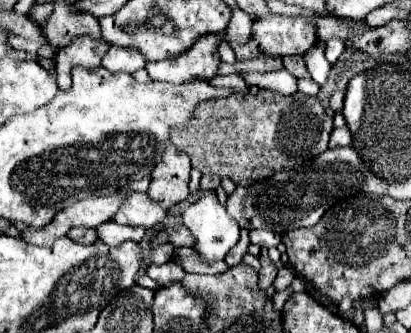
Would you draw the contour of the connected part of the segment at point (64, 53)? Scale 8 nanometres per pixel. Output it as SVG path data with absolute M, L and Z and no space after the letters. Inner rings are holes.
M80 36L70 46L60 48L56 54L56 80L58 80L60 90L70 88L72 68L76 66L96 68L102 64L102 58L106 52L108 52L108 44L96 42L90 36Z

